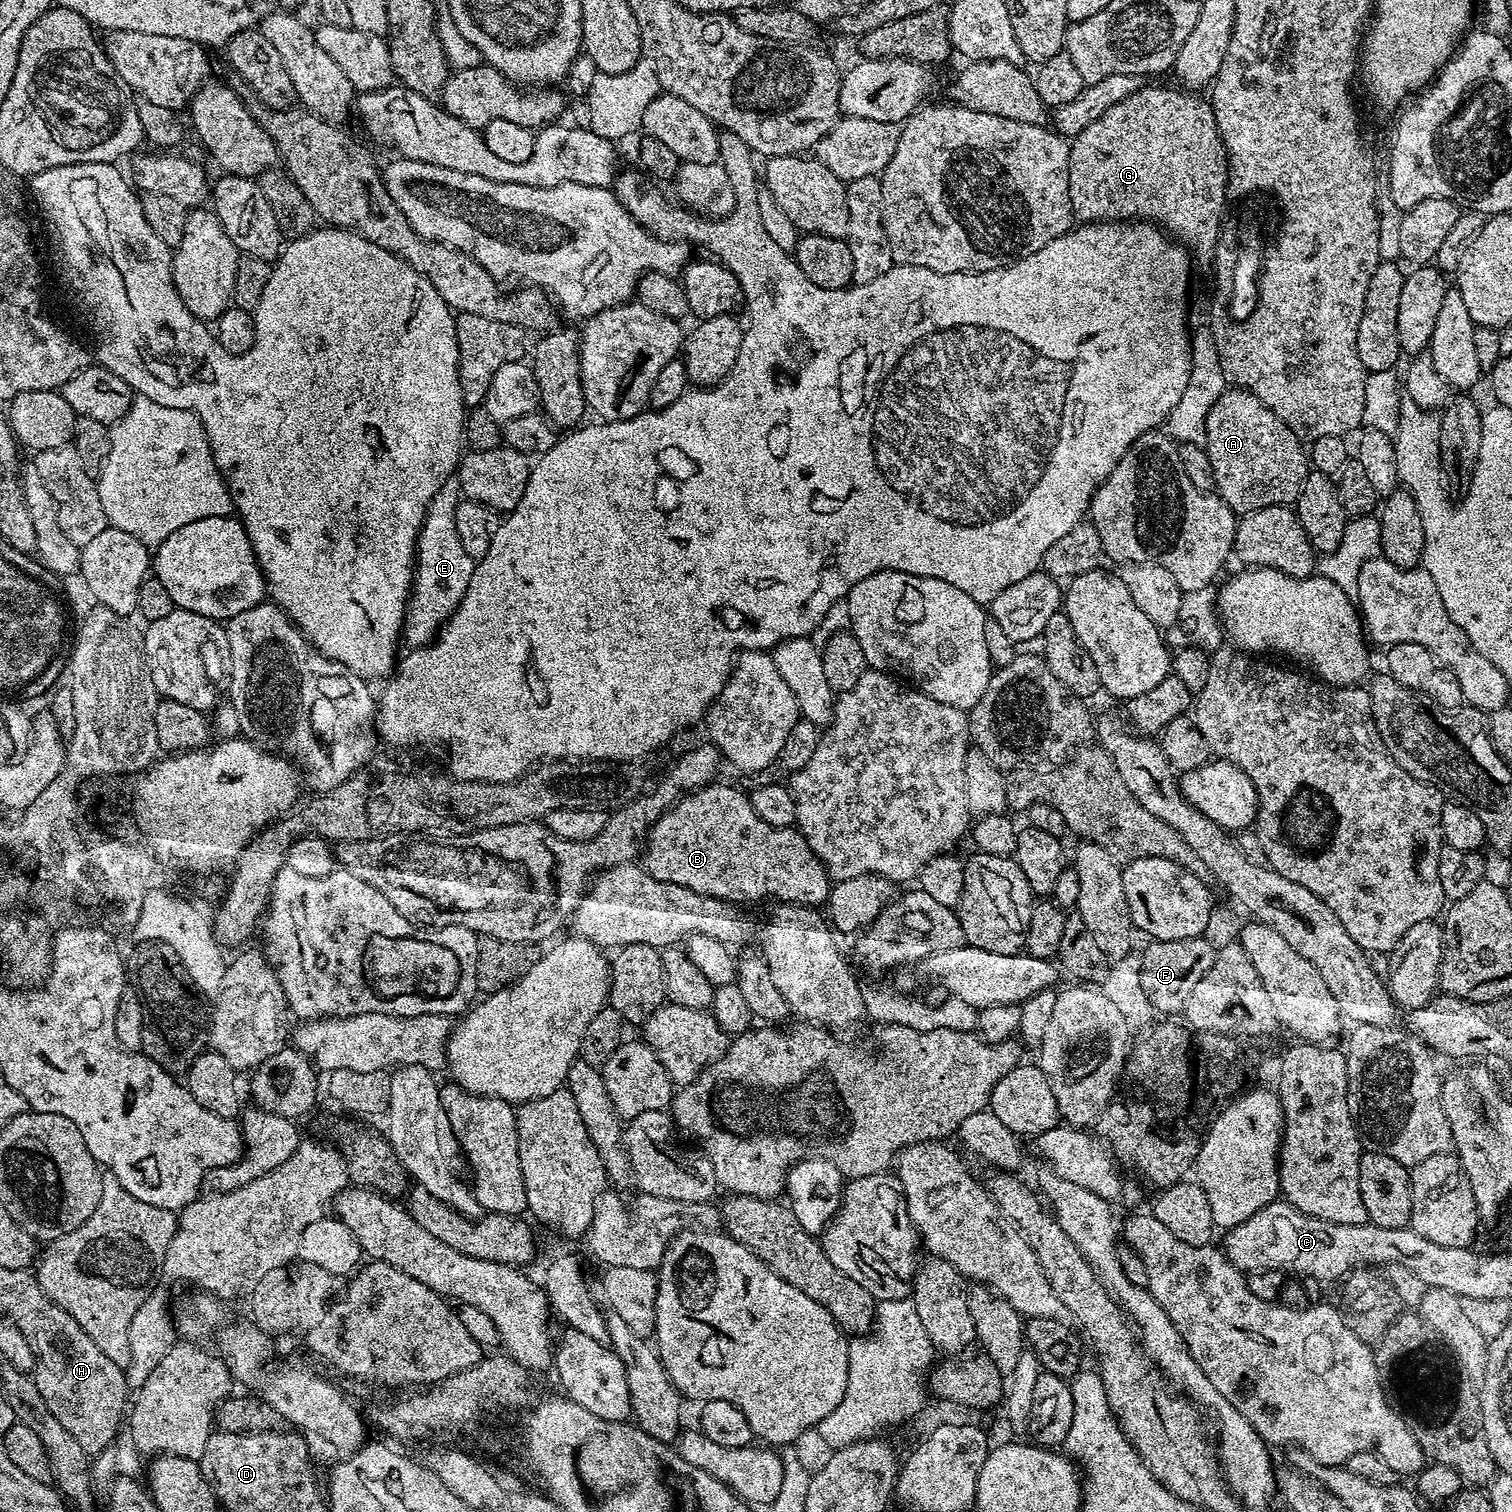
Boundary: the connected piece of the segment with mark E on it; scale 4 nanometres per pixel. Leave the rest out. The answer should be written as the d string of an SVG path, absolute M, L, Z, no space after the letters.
M450 478L430 498L428 509L424 515L424 521L420 527L420 535L416 537L416 558L412 574L412 590L408 598L408 609L404 611L404 627L402 629L403 643L412 648L423 648L437 639L438 633L448 619L454 614L454 610L462 602L466 594L466 586L470 586L474 562L466 549L462 547L462 538L458 538L458 526L456 525L456 507L460 505L462 493L460 481Z

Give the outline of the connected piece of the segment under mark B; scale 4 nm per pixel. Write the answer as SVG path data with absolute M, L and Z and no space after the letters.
M720 783L706 784L681 796L652 823L642 848L644 869L658 878L658 882L686 886L698 894L719 900L741 902L773 896L773 901L786 904L823 905L829 895L830 877L822 861L810 850L804 835L795 827L779 828L770 826L770 822L762 822L762 818L754 814L752 801L745 793L743 796L738 789Z

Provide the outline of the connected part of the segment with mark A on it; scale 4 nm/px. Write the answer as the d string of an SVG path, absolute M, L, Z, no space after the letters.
M1229 387L1221 394L1218 400L1214 402L1214 406L1210 406L1210 414L1206 414L1206 434L1204 435L1203 445L1208 452L1210 466L1214 466L1215 491L1224 499L1226 506L1230 506L1232 511L1237 514L1262 510L1266 506L1278 506L1279 504L1285 506L1295 505L1298 494L1304 485L1304 480L1310 471L1310 456L1302 441L1288 429L1286 422L1282 422L1282 418L1278 418L1278 414L1274 414L1274 410L1270 410L1270 406L1266 406L1256 395L1252 392L1247 392L1245 388Z

